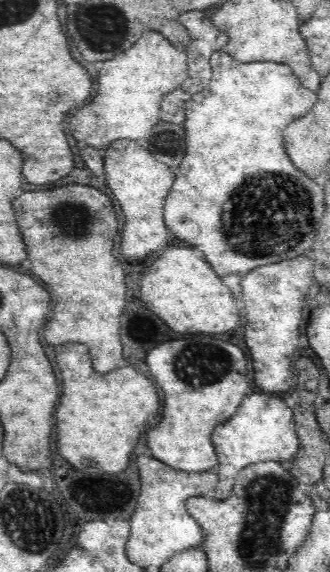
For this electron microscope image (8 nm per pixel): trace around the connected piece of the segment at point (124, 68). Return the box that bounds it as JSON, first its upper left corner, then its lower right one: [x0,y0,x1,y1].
[70,33,189,149]

